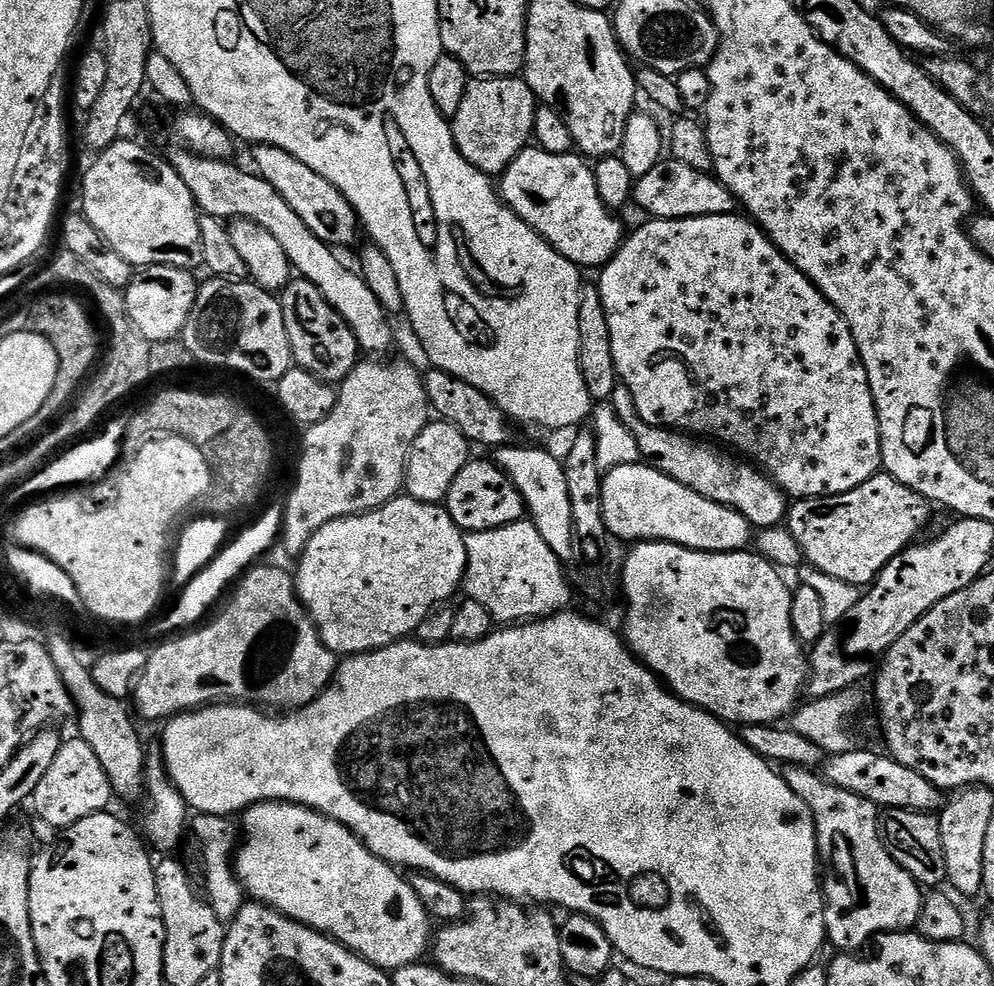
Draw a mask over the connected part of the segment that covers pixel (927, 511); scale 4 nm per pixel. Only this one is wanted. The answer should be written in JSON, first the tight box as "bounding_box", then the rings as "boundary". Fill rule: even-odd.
{"bounding_box":[786,474,933,586],"boundary":[[[877,474],[846,494],[795,501],[788,509],[786,527],[803,548],[804,559],[811,567],[847,584],[868,586],[895,556],[899,556],[919,537],[916,535],[927,526],[932,511],[933,505],[925,496],[910,490],[910,486],[898,482],[893,476]]]}

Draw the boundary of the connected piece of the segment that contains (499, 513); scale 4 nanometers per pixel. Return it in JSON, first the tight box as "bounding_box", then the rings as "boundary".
{"bounding_box":[446,459,526,534],"boundary":[[[469,459],[458,478],[454,478],[454,486],[450,486],[446,507],[450,518],[454,518],[454,522],[465,534],[506,527],[508,524],[518,523],[526,516],[522,494],[518,494],[511,478],[491,459]]]}

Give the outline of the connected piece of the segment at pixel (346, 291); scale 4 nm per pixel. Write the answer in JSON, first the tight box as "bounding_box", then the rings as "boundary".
{"bounding_box":[170,150,392,354],"boundary":[[[179,150],[170,156],[172,169],[190,186],[190,192],[196,199],[196,207],[204,216],[212,216],[216,220],[231,222],[233,220],[249,220],[268,230],[274,238],[278,238],[282,250],[286,250],[286,258],[292,263],[293,269],[303,279],[309,280],[346,320],[354,338],[360,344],[364,354],[380,354],[392,344],[392,328],[388,325],[389,313],[374,298],[374,290],[365,282],[359,271],[347,268],[339,260],[337,253],[329,245],[316,237],[314,230],[286,206],[286,198],[270,186],[270,182],[260,179],[255,171],[247,172],[244,168],[232,164],[228,160],[205,160],[191,150]]]}

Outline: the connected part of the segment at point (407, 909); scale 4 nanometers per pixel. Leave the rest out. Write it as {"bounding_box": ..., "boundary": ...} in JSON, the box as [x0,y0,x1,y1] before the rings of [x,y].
{"bounding_box":[234,800,434,970],"boundary":[[[266,800],[263,804],[253,804],[251,808],[243,813],[244,828],[242,824],[242,839],[239,841],[234,867],[236,877],[240,879],[240,887],[245,893],[248,892],[253,901],[257,904],[264,904],[268,908],[272,908],[275,912],[280,912],[283,916],[288,916],[291,920],[297,920],[299,924],[305,924],[308,928],[312,928],[315,932],[321,932],[323,936],[329,936],[332,940],[337,940],[339,944],[356,955],[361,956],[364,960],[369,960],[376,968],[385,970],[395,970],[397,968],[405,968],[407,964],[415,964],[421,959],[420,956],[429,951],[430,937],[433,935],[434,928],[430,923],[428,911],[422,906],[422,902],[418,902],[418,894],[414,894],[414,890],[408,884],[407,879],[393,865],[379,860],[365,844],[361,844],[360,840],[346,826],[342,826],[338,821],[332,820],[328,816],[324,816],[320,812],[315,812],[312,808],[307,808],[301,804],[285,804],[283,800]]]}

